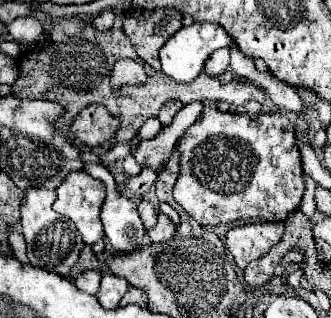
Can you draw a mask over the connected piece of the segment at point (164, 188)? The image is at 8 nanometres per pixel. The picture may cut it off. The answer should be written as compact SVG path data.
M175 147L169 163L165 165L165 169L161 169L157 173L157 183L155 183L155 187L157 187L157 191L155 191L157 199L163 201L163 203L169 203L171 207L177 205L175 199L173 199L173 195L171 195L177 175L179 175L179 153L177 153L177 147Z

